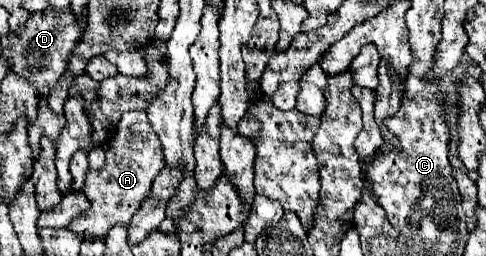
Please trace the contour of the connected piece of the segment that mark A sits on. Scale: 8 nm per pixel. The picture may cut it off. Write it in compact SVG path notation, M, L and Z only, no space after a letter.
M143 110L125 112L117 124L115 136L109 140L105 150L105 166L97 172L89 170L85 178L83 194L87 194L91 206L87 214L79 214L71 222L71 230L81 236L105 236L113 224L129 222L139 204L149 196L153 178L163 170L163 148L159 136L151 130Z

